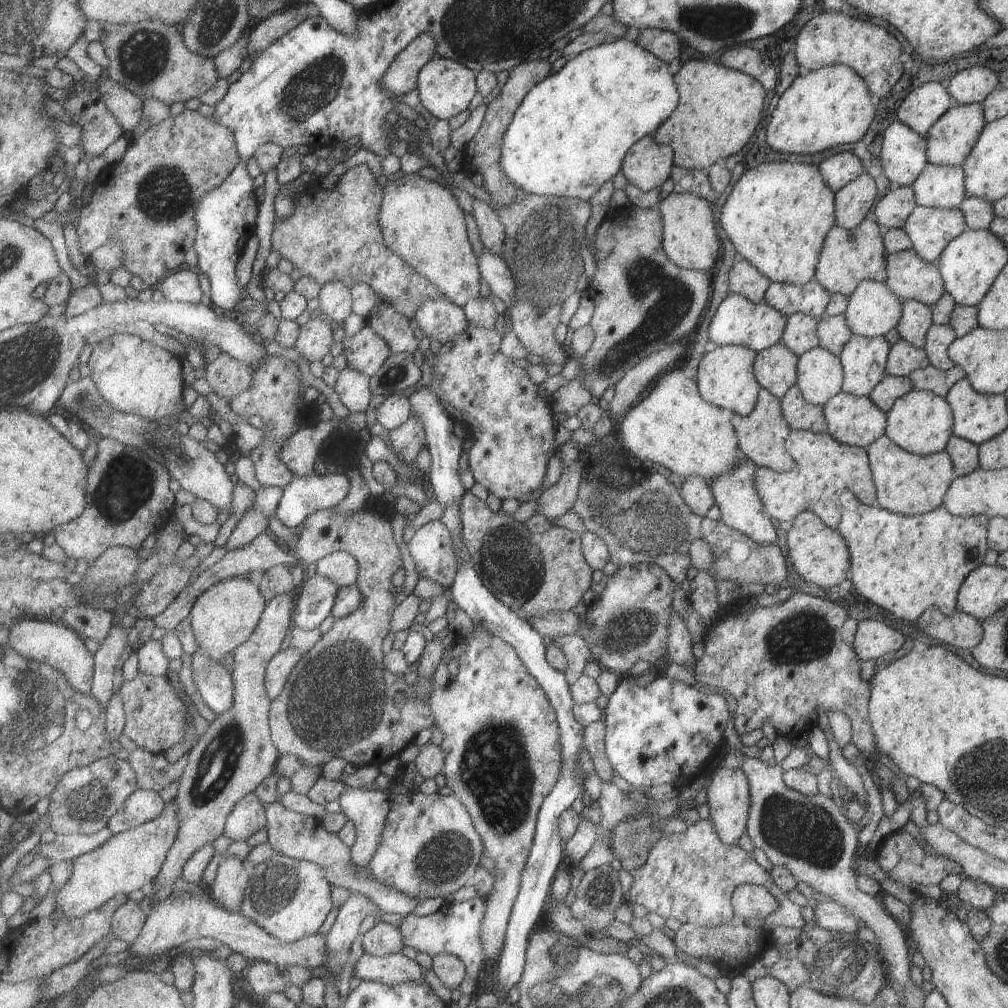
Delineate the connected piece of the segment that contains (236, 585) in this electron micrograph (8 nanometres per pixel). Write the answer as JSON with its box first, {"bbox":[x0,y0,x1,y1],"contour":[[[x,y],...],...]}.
{"bbox":[192,576,268,663],"contour":[[[238,576],[222,580],[206,590],[194,604],[192,625],[199,643],[197,653],[223,663],[228,654],[235,654],[245,644],[261,622],[268,600],[263,596],[259,581],[249,576]]]}

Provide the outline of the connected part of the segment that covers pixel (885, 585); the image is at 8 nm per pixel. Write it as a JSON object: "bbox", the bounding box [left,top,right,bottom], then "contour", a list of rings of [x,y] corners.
{"bbox":[835,491,989,623],"contour":[[[849,491],[840,492],[838,503],[841,520],[835,529],[847,545],[850,554],[849,579],[861,598],[905,622],[915,623],[927,607],[937,607],[948,617],[957,612],[959,587],[967,573],[982,564],[988,548],[986,534],[989,519],[986,516],[953,516],[942,504],[919,516],[899,516],[876,505],[869,508]]]}

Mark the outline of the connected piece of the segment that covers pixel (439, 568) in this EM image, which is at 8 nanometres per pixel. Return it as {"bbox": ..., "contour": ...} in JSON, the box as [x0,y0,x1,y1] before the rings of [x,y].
{"bbox":[407,519,458,587],"contour":[[[441,519],[429,521],[407,543],[408,563],[415,564],[420,576],[451,587],[458,573],[451,537],[450,528]]]}

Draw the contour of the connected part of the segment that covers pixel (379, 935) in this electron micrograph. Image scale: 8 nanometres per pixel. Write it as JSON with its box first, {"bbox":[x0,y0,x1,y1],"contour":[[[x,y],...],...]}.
{"bbox":[360,921,406,955],"contour":[[[377,921],[374,927],[360,937],[364,952],[372,955],[390,955],[403,952],[406,941],[397,925]]]}

